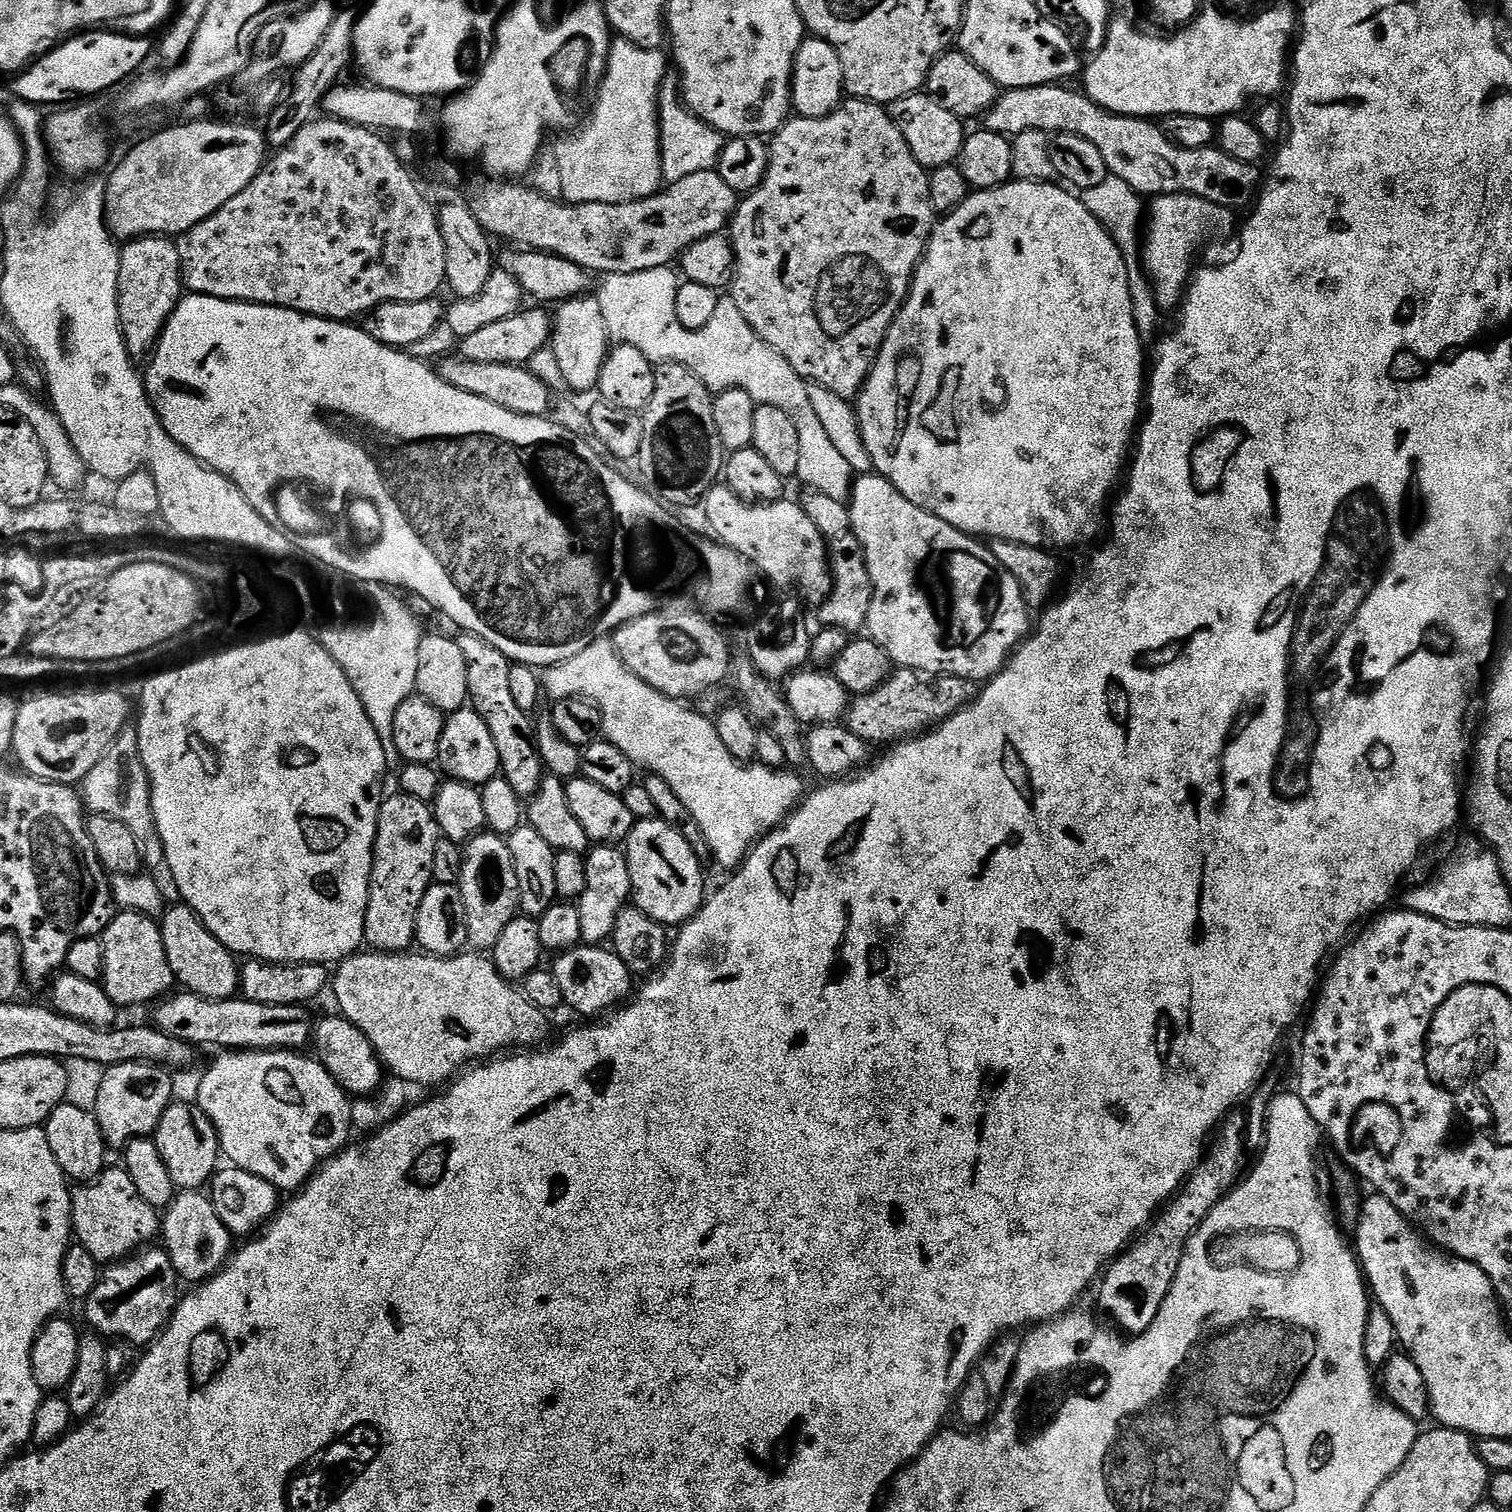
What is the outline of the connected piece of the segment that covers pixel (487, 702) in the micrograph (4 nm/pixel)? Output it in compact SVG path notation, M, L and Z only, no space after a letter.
M472 638L469 641L469 644L465 643L463 645L463 650L466 658L466 682L468 683L470 707L480 715L482 722L486 722L486 726L490 726L490 734L494 734L494 746L498 749L500 771L504 780L510 782L510 787L520 797L531 798L536 795L541 782L544 781L546 769L538 750L536 724L532 720L533 717L517 706L510 690L510 670L512 669L513 661L509 660L506 654L502 654L502 650L498 650L498 646L490 646L490 642L479 638Z

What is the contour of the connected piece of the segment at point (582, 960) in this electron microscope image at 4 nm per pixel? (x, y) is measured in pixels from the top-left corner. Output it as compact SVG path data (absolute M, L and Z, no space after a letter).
M581 943L567 952L559 953L553 960L556 961L550 965L550 971L554 982L558 982L558 990L562 990L564 1004L572 1007L578 1015L588 1016L584 1018L603 1017L633 995L634 974L611 947Z

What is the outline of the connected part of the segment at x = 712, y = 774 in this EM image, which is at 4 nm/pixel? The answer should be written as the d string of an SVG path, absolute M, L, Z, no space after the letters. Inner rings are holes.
M601 638L590 642L590 646L582 650L582 654L574 654L574 658L566 658L566 662L552 665L540 677L545 695L549 695L553 701L580 696L591 700L604 715L603 735L611 744L618 746L618 750L622 750L622 754L626 754L626 758L630 758L637 769L645 773L657 771L656 756L662 755L664 748L670 747L676 740L676 778L669 779L670 789L674 790L694 822L701 828L711 859L716 859L727 870L739 868L756 841L777 828L805 795L804 780L796 773L799 771L768 768L759 762L747 764L734 759L730 750L722 746L722 738L718 738L718 730L709 717L696 712L687 703L672 700L666 694L654 690L654 686L642 682L642 678L638 678L638 674L634 674L628 669L626 662L622 662L611 639Z

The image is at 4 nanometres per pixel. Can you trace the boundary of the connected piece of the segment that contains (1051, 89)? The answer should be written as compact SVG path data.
M1060 84L1001 91L982 123L987 131L1009 138L1026 130L1078 134L1078 138L1086 138L1086 142L1101 152L1111 175L1128 182L1144 198L1185 192L1190 196L1201 196L1223 208L1237 210L1248 199L1248 203L1253 199L1262 180L1262 172L1259 172L1261 169L1257 165L1238 162L1238 158L1232 158L1219 146L1198 150L1183 148L1159 123L1142 116L1120 116L1117 112L1107 112L1083 91L1071 92L1068 86Z

